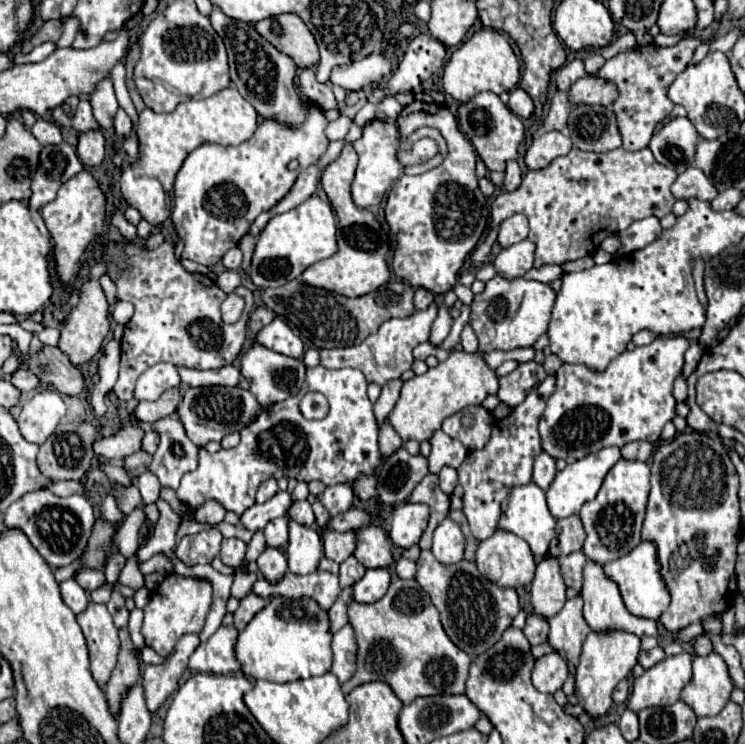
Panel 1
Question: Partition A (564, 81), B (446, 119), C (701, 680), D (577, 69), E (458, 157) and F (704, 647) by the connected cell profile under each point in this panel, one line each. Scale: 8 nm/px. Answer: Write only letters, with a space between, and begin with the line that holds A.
A D
B E
C
F

